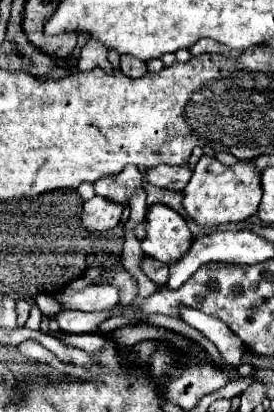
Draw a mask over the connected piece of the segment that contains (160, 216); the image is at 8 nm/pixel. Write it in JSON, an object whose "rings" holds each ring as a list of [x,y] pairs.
{"rings":[[[153,203],[147,211],[147,235],[141,241],[145,255],[155,257],[163,263],[179,259],[183,251],[189,249],[193,235],[187,221],[169,205]]]}

